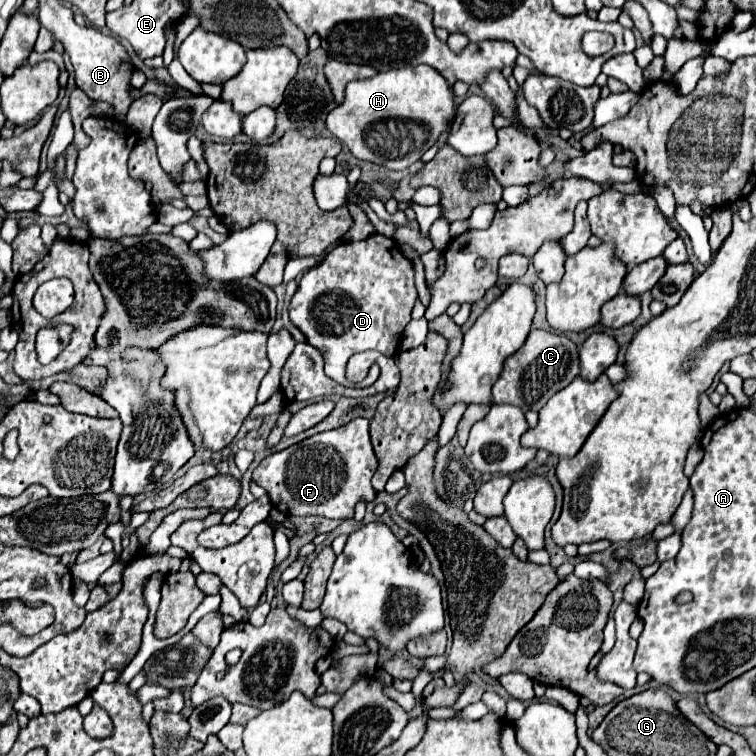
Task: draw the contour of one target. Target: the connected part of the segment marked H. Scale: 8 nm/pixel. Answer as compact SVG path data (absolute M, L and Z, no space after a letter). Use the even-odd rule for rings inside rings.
M419 64L417 68L411 66L395 68L389 72L379 72L369 80L349 82L345 90L345 102L327 116L327 130L335 138L339 138L341 144L349 146L355 158L381 164L389 170L405 170L437 142L441 132L451 128L455 116L457 116L457 106L447 82L431 66Z

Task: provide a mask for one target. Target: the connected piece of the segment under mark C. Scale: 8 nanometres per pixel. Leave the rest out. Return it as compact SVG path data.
M531 330L527 342L521 350L509 356L503 364L501 378L493 384L495 404L513 404L521 410L541 410L547 400L563 390L579 374L579 350L563 334L553 334L547 330Z

